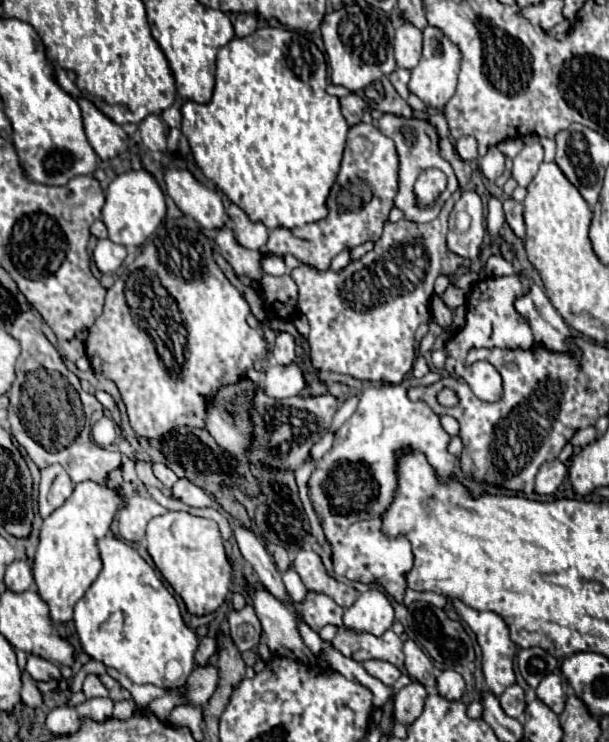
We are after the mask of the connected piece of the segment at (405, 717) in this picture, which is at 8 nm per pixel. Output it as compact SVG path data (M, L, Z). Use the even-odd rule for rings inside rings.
M412 681L408 687L400 689L394 695L394 717L396 717L396 721L402 725L414 723L414 719L418 719L418 715L422 713L424 697L426 697L426 689L418 681Z

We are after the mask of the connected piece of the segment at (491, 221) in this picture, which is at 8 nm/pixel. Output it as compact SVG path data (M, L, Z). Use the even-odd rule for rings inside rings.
M490 197L488 201L488 231L492 235L492 241L498 241L498 229L504 223L504 211L502 211L502 203L494 197Z

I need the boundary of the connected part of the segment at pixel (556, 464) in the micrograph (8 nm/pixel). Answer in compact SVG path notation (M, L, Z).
M558 459L544 463L536 475L534 491L538 495L552 495L558 489L558 485L564 481L564 477L566 477L566 465L564 463L560 463Z

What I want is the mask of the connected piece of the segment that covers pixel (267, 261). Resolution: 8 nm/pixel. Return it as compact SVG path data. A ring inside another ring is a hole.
M262 255L260 259L260 265L262 265L262 271L268 273L268 275L284 275L288 273L288 267L284 265L284 261L280 257L270 257L270 255Z

